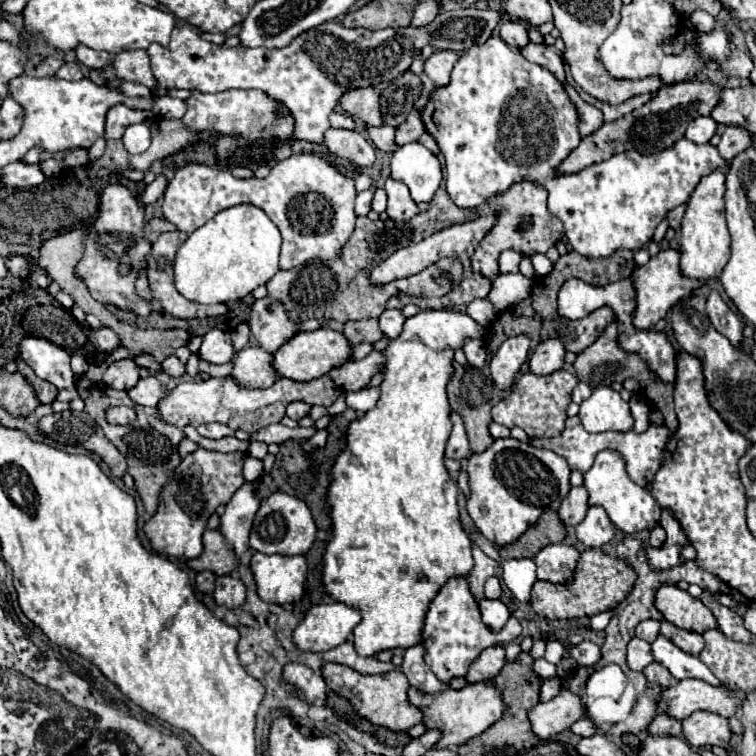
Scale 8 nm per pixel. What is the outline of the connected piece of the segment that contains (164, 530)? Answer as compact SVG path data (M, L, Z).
M198 448L196 452L188 454L176 468L176 476L168 478L166 486L162 488L158 512L144 524L144 532L150 538L152 548L164 556L188 560L188 532L204 532L208 518L216 512L216 508L226 504L242 486L242 464L242 452L222 454Z

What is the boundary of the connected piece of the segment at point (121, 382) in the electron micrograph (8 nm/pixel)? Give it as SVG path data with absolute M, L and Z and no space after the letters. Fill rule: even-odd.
M132 358L112 362L102 378L102 382L114 390L130 390L132 386L138 384L138 380L140 380L140 368Z

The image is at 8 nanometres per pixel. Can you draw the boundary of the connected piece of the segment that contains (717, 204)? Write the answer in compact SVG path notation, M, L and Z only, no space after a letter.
M726 168L714 170L696 184L696 190L690 194L686 202L686 214L682 218L682 230L680 230L680 252L682 252L682 274L690 278L714 278L720 274L722 266L728 262L730 256L730 234L726 228Z

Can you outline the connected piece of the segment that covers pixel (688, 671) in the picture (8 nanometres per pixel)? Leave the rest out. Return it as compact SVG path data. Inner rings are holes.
M658 636L652 642L652 652L654 652L654 660L660 662L662 666L666 666L672 672L672 676L678 680L700 678L710 684L720 684L718 678L708 670L708 666L700 658L682 652L664 636Z

